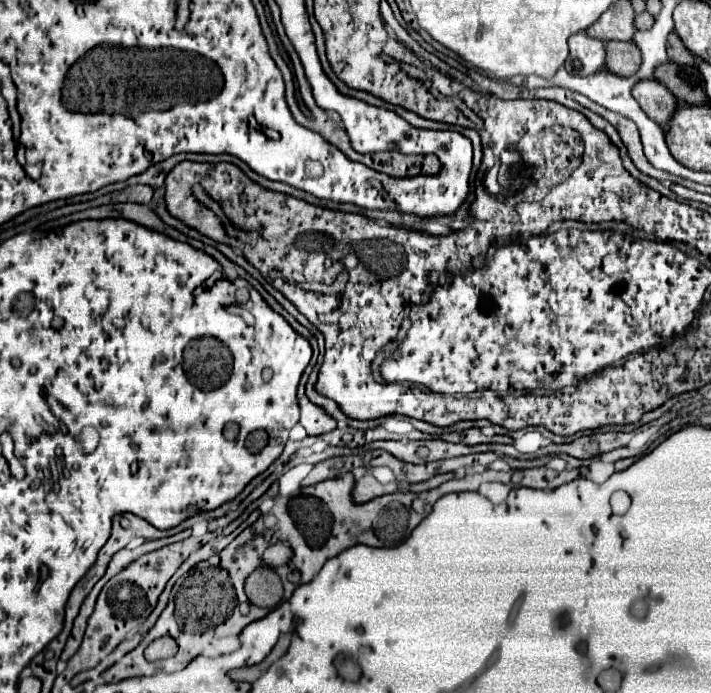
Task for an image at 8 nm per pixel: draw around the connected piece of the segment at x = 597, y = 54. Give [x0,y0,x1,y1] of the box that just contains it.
[566,31,604,75]

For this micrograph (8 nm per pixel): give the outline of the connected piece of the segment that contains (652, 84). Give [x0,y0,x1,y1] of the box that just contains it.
[632,79,676,129]

